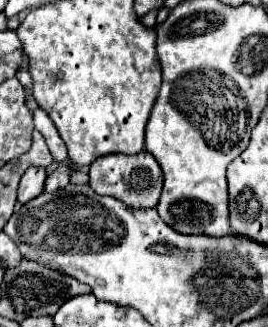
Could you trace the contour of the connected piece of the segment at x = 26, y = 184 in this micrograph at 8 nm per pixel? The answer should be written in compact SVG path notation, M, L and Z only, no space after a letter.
M29 167L21 181L19 181L19 191L17 191L17 201L21 205L25 205L27 201L39 197L43 193L43 185L45 185L45 179L47 179L47 173L43 167Z

